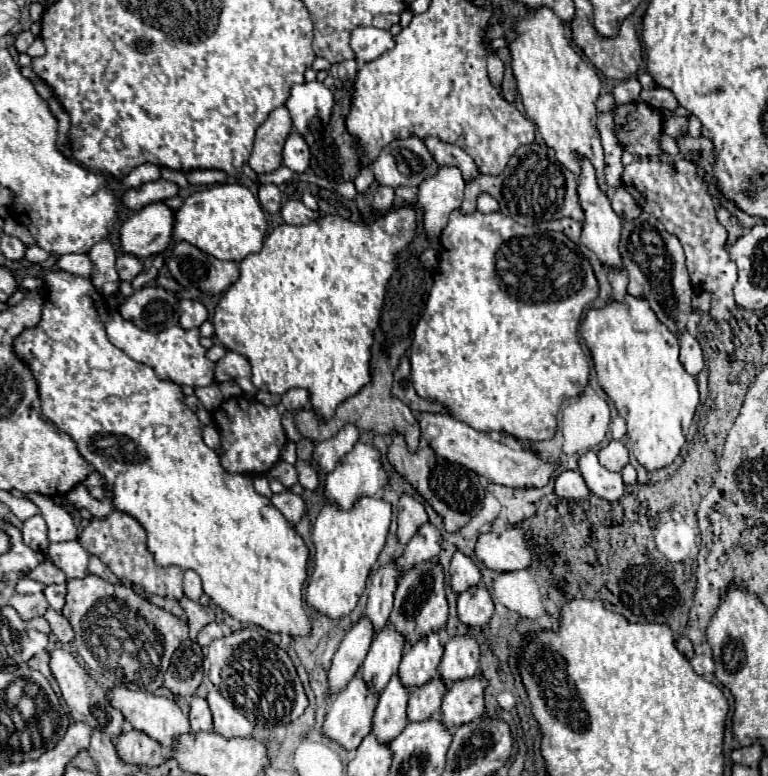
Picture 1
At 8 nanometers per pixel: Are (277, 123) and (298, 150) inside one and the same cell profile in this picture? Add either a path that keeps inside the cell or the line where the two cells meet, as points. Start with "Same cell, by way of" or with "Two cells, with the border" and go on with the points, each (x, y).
Two cells, with the border (283, 165), (283, 146), (285, 145), (285, 140), (287, 139), (287, 136), (289, 136), (289, 134), (294, 129)

